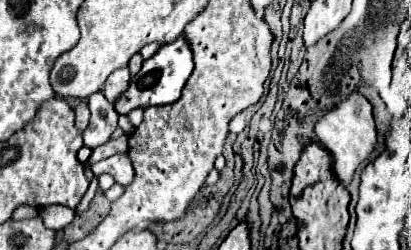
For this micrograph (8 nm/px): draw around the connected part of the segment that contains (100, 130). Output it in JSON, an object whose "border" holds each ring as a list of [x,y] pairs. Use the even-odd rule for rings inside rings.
{"border":[[[101,92],[89,96],[89,110],[91,120],[87,130],[83,132],[83,144],[87,148],[97,148],[105,144],[111,132],[117,128],[117,112],[113,112],[113,104],[105,100]]]}

